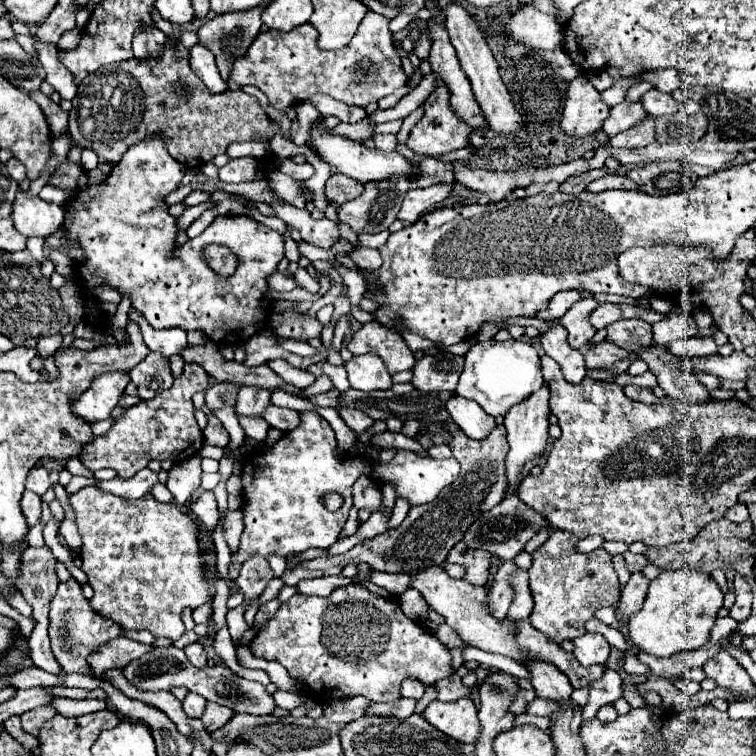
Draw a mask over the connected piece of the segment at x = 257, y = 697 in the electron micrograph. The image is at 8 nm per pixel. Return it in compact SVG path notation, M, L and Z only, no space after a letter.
M174 646L170 648L156 648L136 660L132 660L126 668L126 678L140 690L150 690L150 692L158 692L158 690L170 690L172 686L184 686L192 692L198 692L200 696L204 696L210 702L228 706L234 712L248 712L248 714L272 714L276 708L276 702L272 698L272 694L260 684L260 682L252 682L252 680L244 680L238 674L234 674L230 668L226 666L204 666L204 668L194 668L186 656L184 650L178 650Z

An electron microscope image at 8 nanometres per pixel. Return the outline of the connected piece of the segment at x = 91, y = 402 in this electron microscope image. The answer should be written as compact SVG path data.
M122 372L98 376L92 382L92 388L86 390L74 402L74 412L88 422L106 420L112 414L112 410L116 408L116 404L120 400L120 396L124 394L124 388L128 382L130 382L130 378L124 376Z

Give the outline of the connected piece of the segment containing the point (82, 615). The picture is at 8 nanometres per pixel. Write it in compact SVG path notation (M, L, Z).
M68 578L66 582L58 584L58 592L52 598L50 606L50 642L52 642L52 652L66 672L80 672L80 674L90 674L90 666L86 662L88 654L94 652L98 646L106 644L112 638L122 636L122 626L118 626L114 620L98 614L92 610L88 600L82 596L82 588L74 578Z

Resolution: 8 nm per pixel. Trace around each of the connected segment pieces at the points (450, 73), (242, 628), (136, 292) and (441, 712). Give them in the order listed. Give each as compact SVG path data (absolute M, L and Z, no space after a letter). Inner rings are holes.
M434 18L428 20L428 24L430 24L430 36L432 36L432 52L430 52L430 58L428 58L428 60L430 60L432 70L440 76L442 84L444 84L444 86L448 88L448 92L450 92L450 108L452 108L454 114L456 114L460 120L464 120L474 132L478 132L478 134L482 134L482 136L488 136L488 132L490 132L488 120L484 118L484 114L482 114L482 110L480 110L480 106L478 106L478 102L476 102L476 98L474 98L474 94L472 94L472 88L470 88L470 82L468 82L464 70L460 68L460 62L458 62L458 58L456 58L456 50L454 50L454 46L450 44L450 38L448 38L446 28L440 26Z
M244 602L244 604L240 604L238 608L228 610L228 614L226 614L226 620L228 620L228 628L230 628L230 636L232 636L234 646L238 646L240 636L250 628L250 626L244 622L244 610L246 610L248 604L252 604L252 602Z
M148 136L146 140L132 146L124 154L122 162L112 168L108 178L94 186L86 182L86 170L82 166L74 166L70 162L62 162L58 166L50 184L68 188L74 194L74 198L66 202L70 210L66 230L68 236L76 238L86 252L86 260L78 266L82 282L88 282L88 288L84 288L86 320L96 326L104 322L102 308L98 304L98 298L92 294L90 286L108 284L120 294L128 292L132 296L132 308L140 310L154 328L182 328L186 332L200 330L216 344L244 342L264 328L266 316L262 314L260 300L266 292L270 292L266 278L276 270L276 264L284 258L284 238L250 216L216 216L214 222L198 238L188 240L184 246L176 246L176 220L168 214L164 196L178 188L180 178L184 178L184 174L184 166L168 154L164 140L158 136ZM210 242L230 246L230 250L238 256L238 270L230 278L222 278L206 266L202 258L202 248Z
M460 698L456 702L434 700L422 716L426 718L426 722L430 722L436 730L450 736L452 740L474 744L480 734L476 712L478 710L470 698Z

